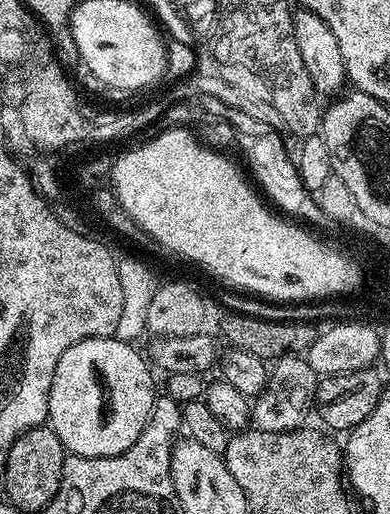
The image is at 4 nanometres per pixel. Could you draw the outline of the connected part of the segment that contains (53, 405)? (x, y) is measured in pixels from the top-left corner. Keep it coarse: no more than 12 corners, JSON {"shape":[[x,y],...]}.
{"shape":[[133,344],[58,357],[47,422],[65,452],[138,441],[158,390]]}

